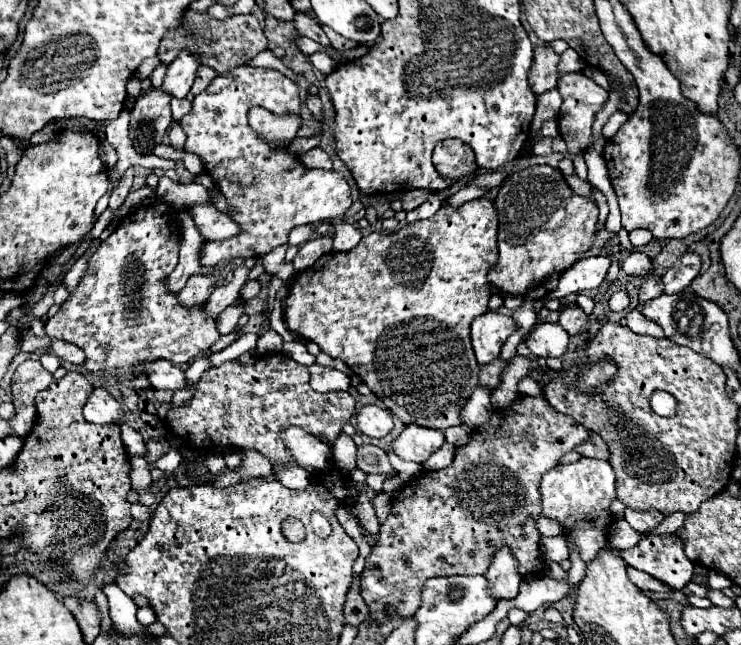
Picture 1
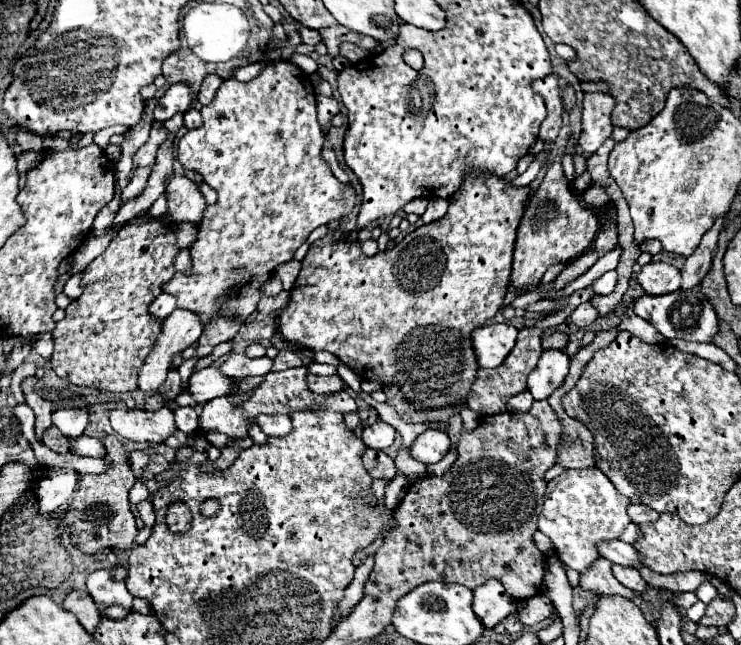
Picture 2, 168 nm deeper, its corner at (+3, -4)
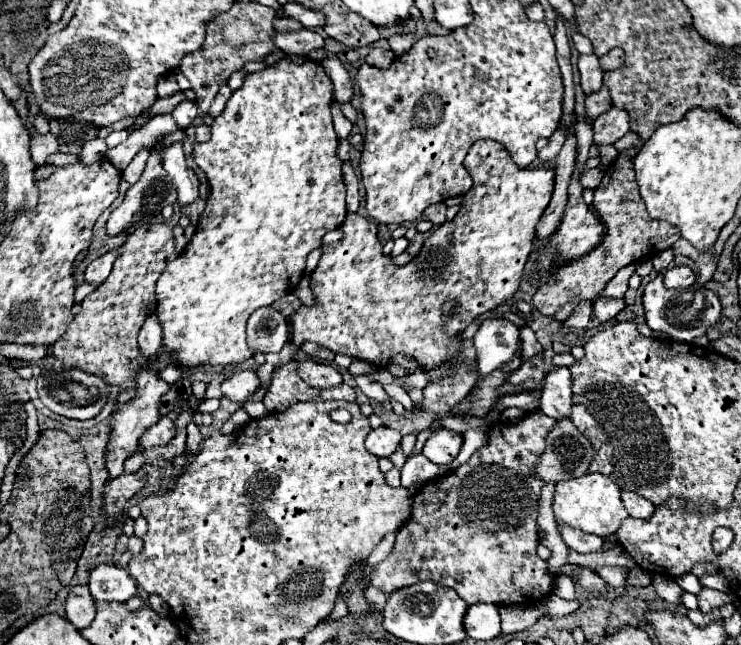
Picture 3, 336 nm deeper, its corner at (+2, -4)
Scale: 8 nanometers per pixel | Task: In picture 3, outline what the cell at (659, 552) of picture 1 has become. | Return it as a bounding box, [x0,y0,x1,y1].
[559,526,605,554]

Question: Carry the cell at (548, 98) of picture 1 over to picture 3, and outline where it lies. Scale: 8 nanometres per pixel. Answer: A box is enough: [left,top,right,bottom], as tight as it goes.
[577,54,601,94]

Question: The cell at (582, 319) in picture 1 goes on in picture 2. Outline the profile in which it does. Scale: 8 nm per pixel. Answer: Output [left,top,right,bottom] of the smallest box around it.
[570,302,598,328]

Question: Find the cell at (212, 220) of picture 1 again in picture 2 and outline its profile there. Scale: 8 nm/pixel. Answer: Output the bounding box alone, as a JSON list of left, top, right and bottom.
[166,174,206,224]

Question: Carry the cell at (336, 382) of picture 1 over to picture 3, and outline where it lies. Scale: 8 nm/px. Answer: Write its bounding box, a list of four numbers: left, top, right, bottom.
[299,360,327,388]

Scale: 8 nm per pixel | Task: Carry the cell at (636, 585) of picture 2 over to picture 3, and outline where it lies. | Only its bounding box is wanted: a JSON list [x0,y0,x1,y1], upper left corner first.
[597,566,629,588]

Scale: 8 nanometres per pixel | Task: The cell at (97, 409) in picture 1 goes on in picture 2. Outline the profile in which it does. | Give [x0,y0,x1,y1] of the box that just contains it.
[110,408,174,444]

